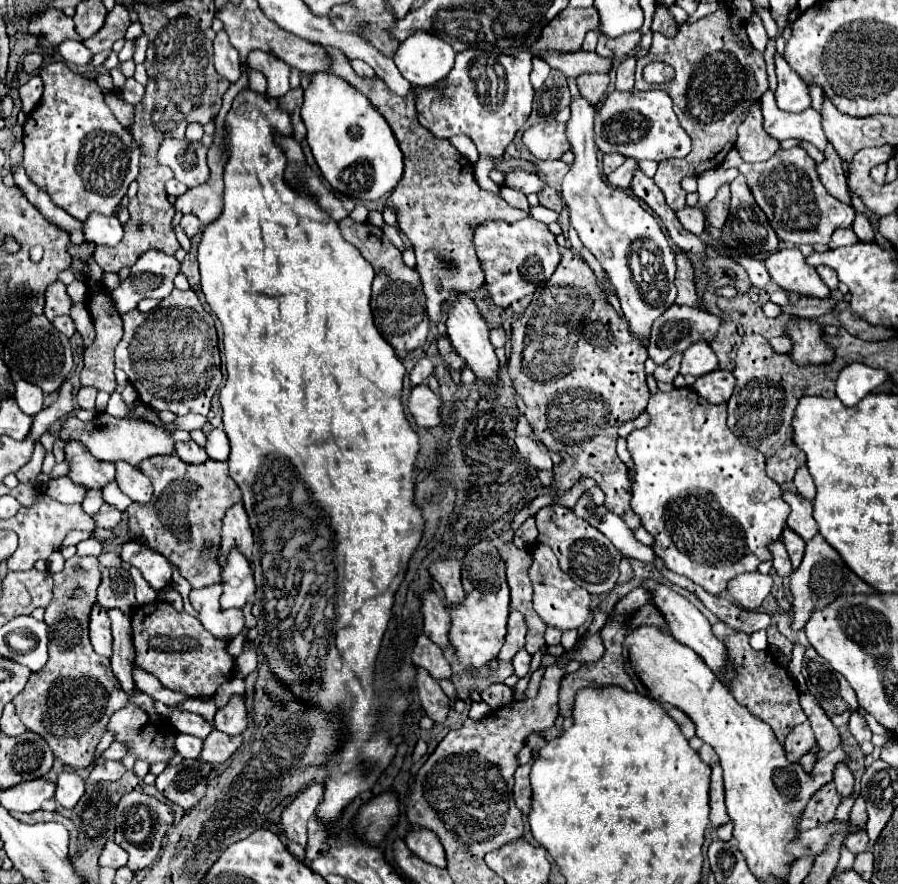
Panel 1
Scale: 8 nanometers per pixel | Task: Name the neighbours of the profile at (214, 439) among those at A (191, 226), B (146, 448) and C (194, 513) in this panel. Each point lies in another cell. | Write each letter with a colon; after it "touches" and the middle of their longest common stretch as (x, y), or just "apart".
A: apart
B: apart
C: touches (217, 460)

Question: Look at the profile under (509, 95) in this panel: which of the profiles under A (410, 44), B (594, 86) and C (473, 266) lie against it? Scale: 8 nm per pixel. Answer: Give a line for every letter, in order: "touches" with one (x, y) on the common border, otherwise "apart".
A: touches (453, 66)
B: apart
C: touches (421, 123)

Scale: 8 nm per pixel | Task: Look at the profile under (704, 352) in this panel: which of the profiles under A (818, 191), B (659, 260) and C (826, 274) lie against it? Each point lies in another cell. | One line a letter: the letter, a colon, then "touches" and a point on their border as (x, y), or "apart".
A: apart
B: apart
C: apart

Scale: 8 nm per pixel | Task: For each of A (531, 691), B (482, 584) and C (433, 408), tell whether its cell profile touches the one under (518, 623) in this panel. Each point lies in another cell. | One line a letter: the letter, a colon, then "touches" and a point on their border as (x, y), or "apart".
A: apart
B: touches (505, 634)
C: apart

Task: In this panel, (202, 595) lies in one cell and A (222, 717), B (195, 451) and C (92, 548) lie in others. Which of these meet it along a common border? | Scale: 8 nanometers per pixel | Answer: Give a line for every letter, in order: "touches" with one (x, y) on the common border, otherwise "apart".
A: apart
B: apart
C: apart

